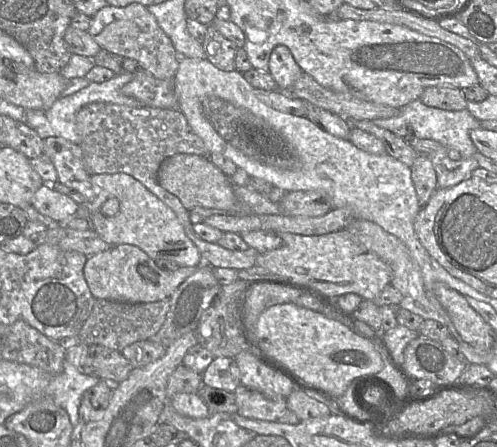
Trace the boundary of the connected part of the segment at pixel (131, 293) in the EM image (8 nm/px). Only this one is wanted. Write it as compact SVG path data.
M120 244L89 256L84 266L84 277L96 299L127 303L151 303L170 298L176 289L197 269L198 266L189 266L178 267L174 271L163 271L157 266L156 261L139 247Z

